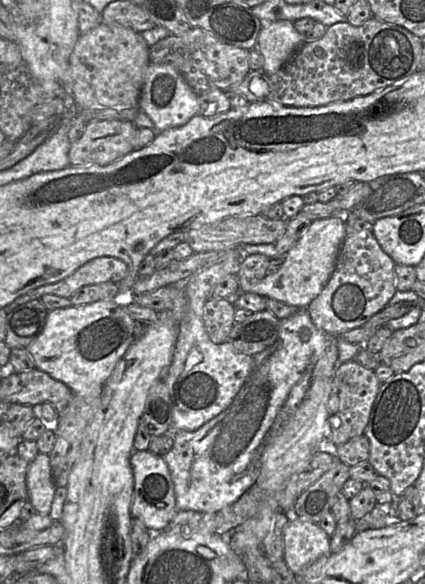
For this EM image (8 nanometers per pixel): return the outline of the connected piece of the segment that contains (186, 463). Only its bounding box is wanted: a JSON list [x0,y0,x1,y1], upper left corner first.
[163,309,327,512]

